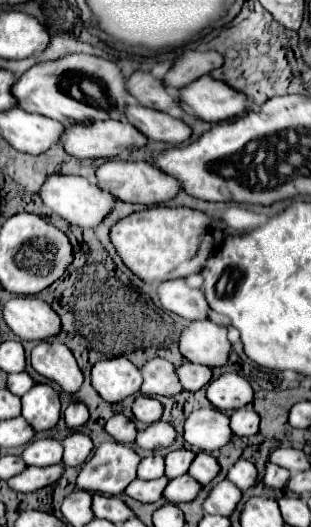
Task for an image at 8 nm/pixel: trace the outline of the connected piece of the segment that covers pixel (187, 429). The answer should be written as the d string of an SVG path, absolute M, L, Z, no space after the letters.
M216 408L192 410L184 422L184 440L204 452L212 452L228 444L232 430L228 416Z

